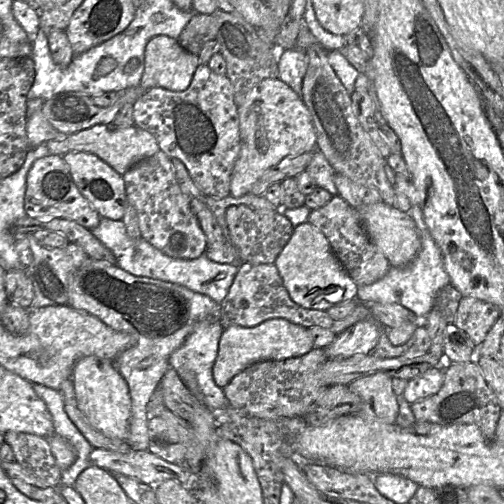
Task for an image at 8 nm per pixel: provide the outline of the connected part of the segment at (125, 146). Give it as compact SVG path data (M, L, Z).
M99 124L69 136L61 135L57 139L45 143L50 155L63 156L67 152L92 153L106 162L117 173L123 175L140 161L152 157L159 151L155 137L137 126L119 128L112 125Z

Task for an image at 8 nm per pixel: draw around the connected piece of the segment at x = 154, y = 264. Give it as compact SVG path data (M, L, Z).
M102 218L99 225L90 230L114 254L115 264L124 271L134 276L149 277L181 285L210 297L218 304L221 304L227 296L238 271L239 264L220 264L210 260L205 254L196 259L176 259L166 256L142 237L130 238L122 220Z

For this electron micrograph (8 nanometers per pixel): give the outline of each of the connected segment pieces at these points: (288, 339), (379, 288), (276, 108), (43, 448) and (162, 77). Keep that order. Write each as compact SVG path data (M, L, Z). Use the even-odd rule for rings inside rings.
M283 318L269 319L254 327L225 326L213 365L213 379L217 386L224 388L233 377L254 363L302 356L313 348L308 329Z
M421 208L420 213L419 221L415 221L421 240L421 247L417 256L406 266L390 267L386 275L378 281L359 286L357 301L366 304L375 302L400 304L422 321L434 307L440 291L451 284L449 275L444 268L441 251L429 232Z
M278 77L265 79L247 94L239 109L240 151L231 180L230 196L250 192L256 180L284 158L316 150L316 132L300 95Z
M22 432L5 433L5 442L11 447L14 459L26 471L47 486L61 484L61 469L51 451L48 438Z
M165 35L149 40L144 56L144 72L139 86L145 90L152 87L185 90L201 64L198 55L186 51L177 39Z

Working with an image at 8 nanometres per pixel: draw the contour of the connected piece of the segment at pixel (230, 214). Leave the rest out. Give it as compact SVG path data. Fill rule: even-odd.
M230 206L225 213L229 241L235 248L238 261L250 264L273 264L292 236L294 225L280 211L266 211L247 206Z

